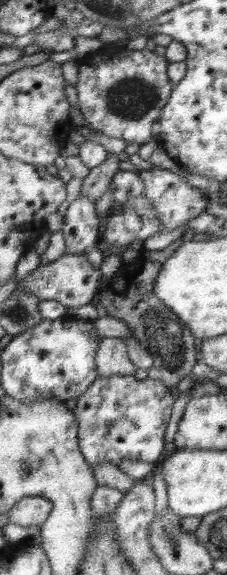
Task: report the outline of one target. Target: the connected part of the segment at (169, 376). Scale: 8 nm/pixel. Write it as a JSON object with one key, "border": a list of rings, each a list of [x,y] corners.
{"border":[[[143,254],[123,263],[111,278],[102,278],[95,301],[105,308],[107,315],[125,322],[132,336],[149,351],[154,365],[148,370],[148,377],[164,382],[167,388],[173,388],[182,378],[191,376],[197,362],[197,352],[193,348],[183,349],[184,322],[154,295],[154,283],[161,266],[159,262],[147,260]]]}

